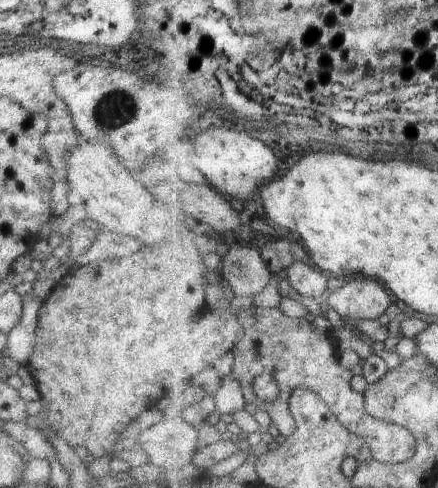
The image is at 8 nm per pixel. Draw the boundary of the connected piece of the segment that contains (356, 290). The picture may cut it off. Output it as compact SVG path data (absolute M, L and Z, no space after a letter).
M358 277L333 292L328 302L347 320L379 320L393 305L393 297L379 281Z

